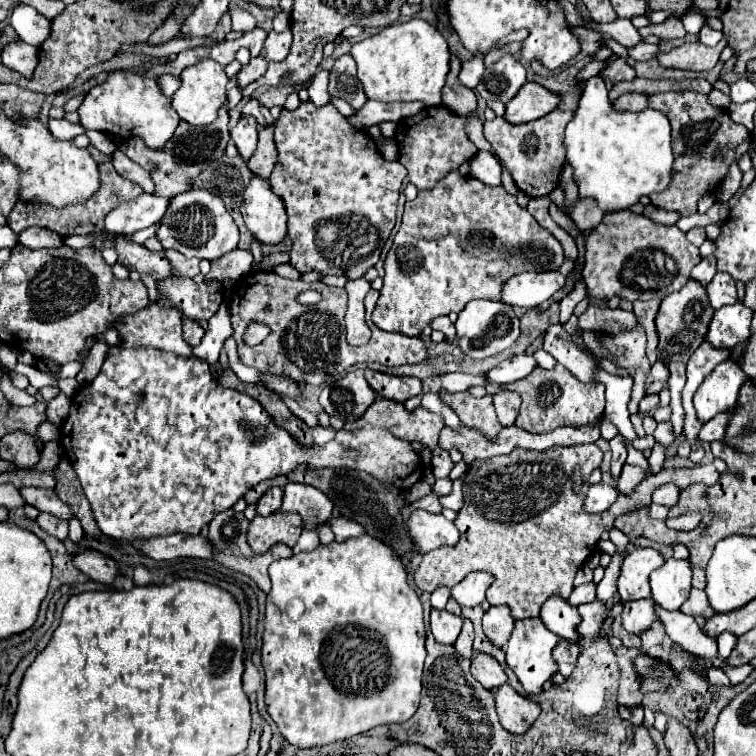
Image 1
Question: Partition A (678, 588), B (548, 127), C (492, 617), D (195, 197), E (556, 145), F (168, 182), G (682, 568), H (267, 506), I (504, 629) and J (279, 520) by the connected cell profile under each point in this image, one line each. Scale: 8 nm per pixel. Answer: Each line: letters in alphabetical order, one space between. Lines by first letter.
A G
B E
C I
D
F
H
J

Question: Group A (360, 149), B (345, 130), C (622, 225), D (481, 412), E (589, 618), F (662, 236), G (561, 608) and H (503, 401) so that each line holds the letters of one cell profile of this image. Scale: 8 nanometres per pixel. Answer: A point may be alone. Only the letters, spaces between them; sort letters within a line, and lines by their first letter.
A B
C F
D
E
G
H

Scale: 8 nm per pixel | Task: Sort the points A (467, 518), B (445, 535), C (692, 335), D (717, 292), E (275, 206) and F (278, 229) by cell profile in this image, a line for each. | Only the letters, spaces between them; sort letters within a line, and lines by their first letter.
A
B
C
D
E F

